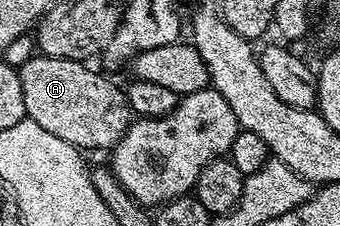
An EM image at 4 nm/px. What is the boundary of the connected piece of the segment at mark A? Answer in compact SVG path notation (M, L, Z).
M41 53L34 57L17 66L27 118L41 124L45 132L53 132L53 136L61 136L61 140L79 147L80 151L107 152L114 148L133 121L126 89L110 82L106 73L90 70L87 62Z

